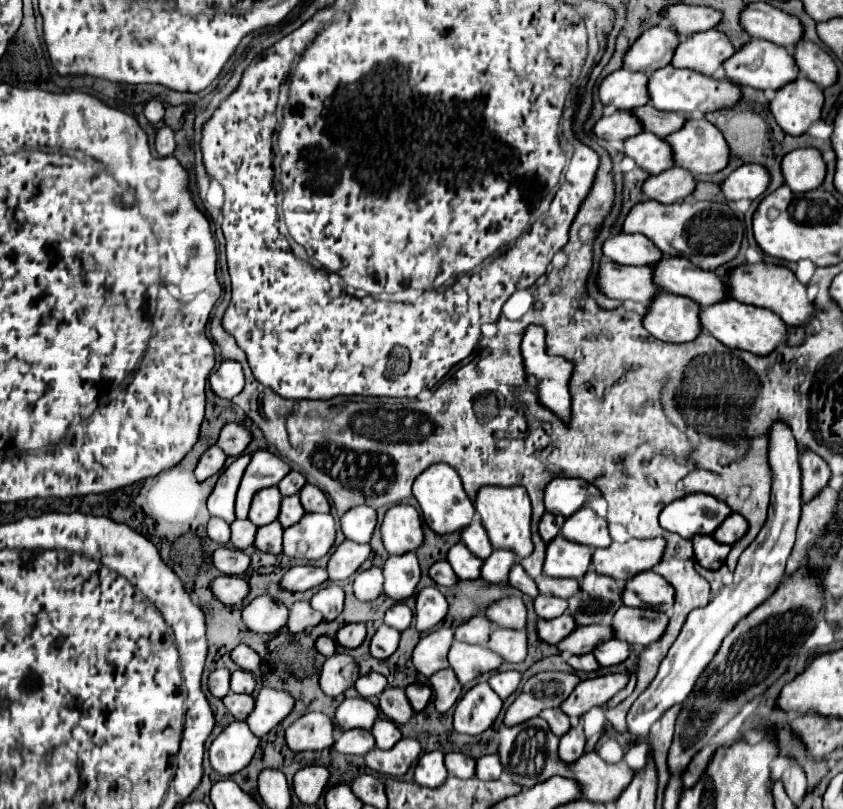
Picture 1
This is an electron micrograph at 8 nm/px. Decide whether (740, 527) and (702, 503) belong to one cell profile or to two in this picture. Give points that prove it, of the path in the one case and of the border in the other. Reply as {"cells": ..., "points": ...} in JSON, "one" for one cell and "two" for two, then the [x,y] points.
{"cells":"two","points":[[712,535],[714,530],[725,520],[725,517],[728,517],[733,511]]}

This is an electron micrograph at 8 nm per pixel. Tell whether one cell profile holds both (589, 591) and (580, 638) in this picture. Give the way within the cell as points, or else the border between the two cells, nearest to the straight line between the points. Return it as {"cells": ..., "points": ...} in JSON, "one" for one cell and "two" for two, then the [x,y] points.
{"cells":"two","points":[[575,625],[609,625]]}

